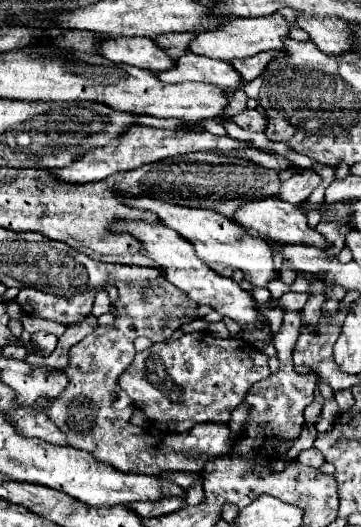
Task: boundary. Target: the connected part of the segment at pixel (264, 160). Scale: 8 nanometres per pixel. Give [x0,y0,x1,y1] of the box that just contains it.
[232,148,292,170]

